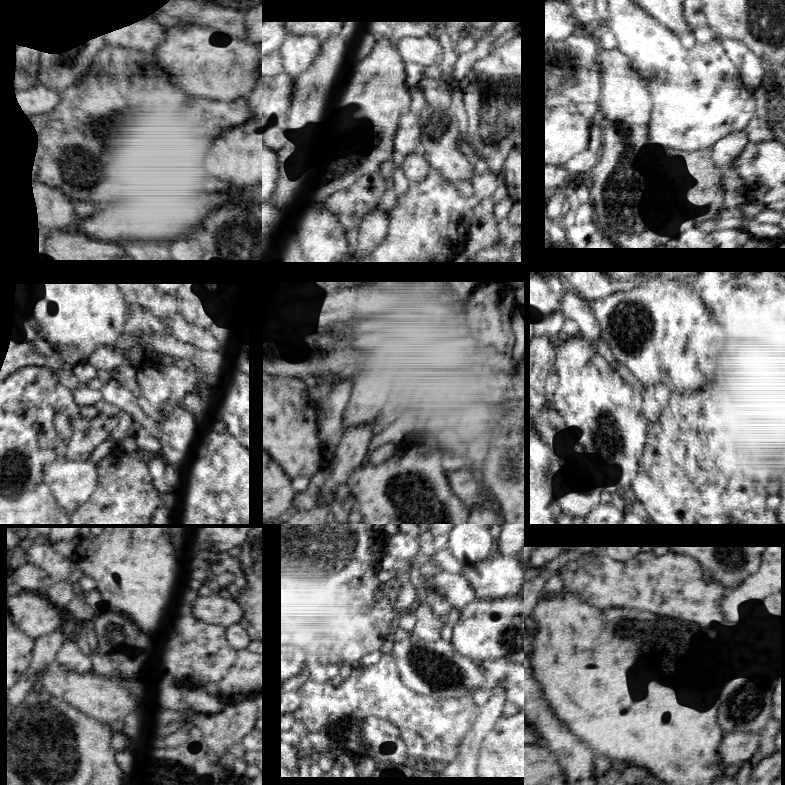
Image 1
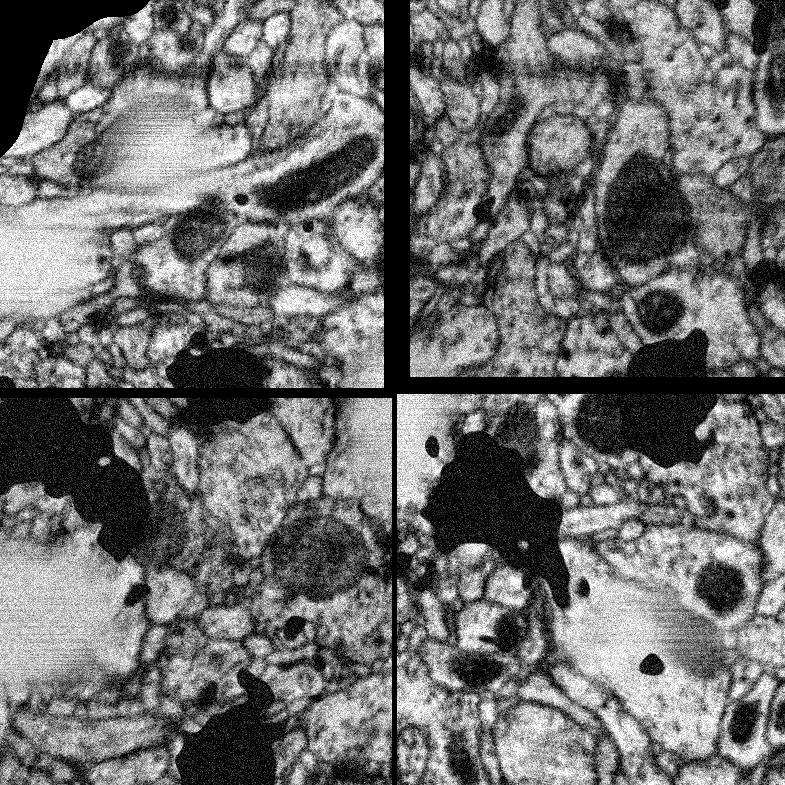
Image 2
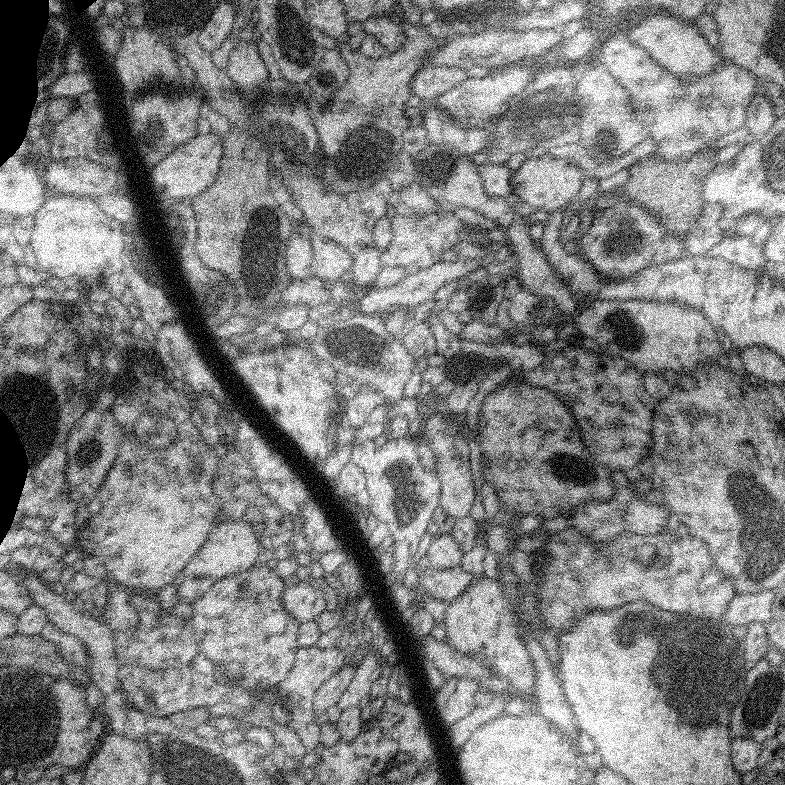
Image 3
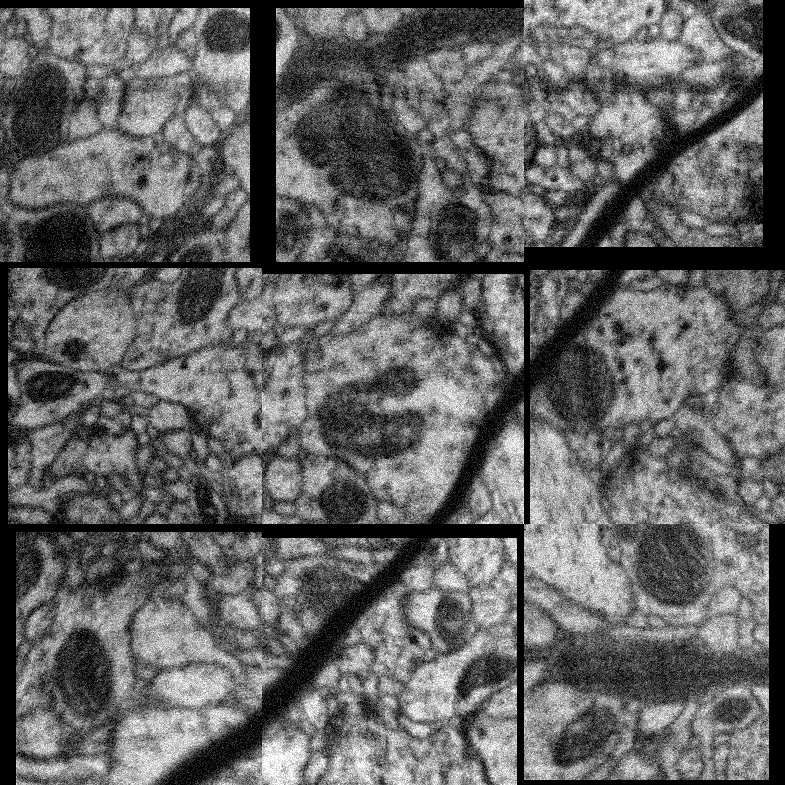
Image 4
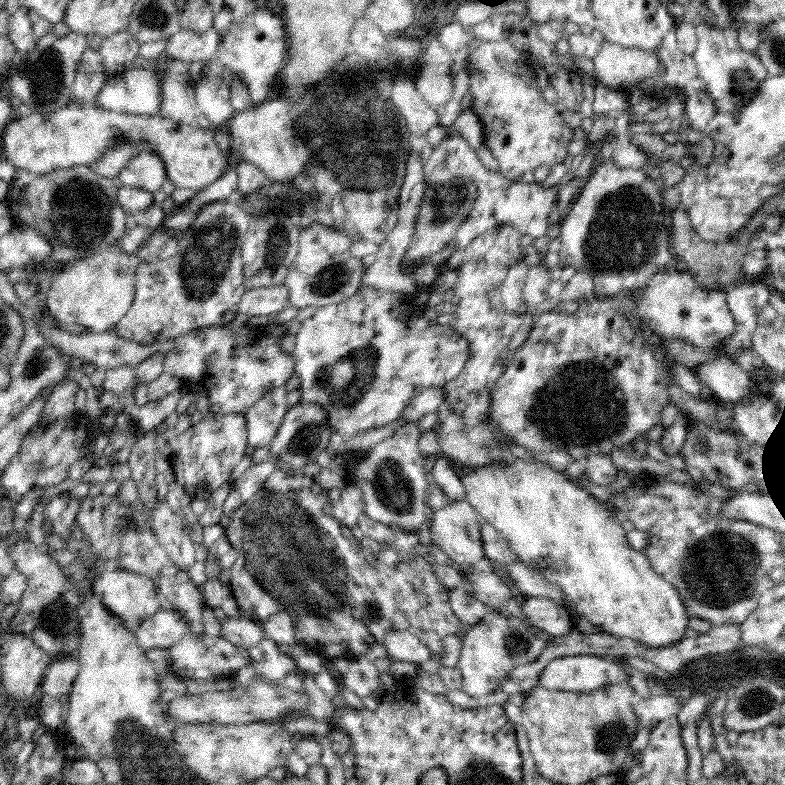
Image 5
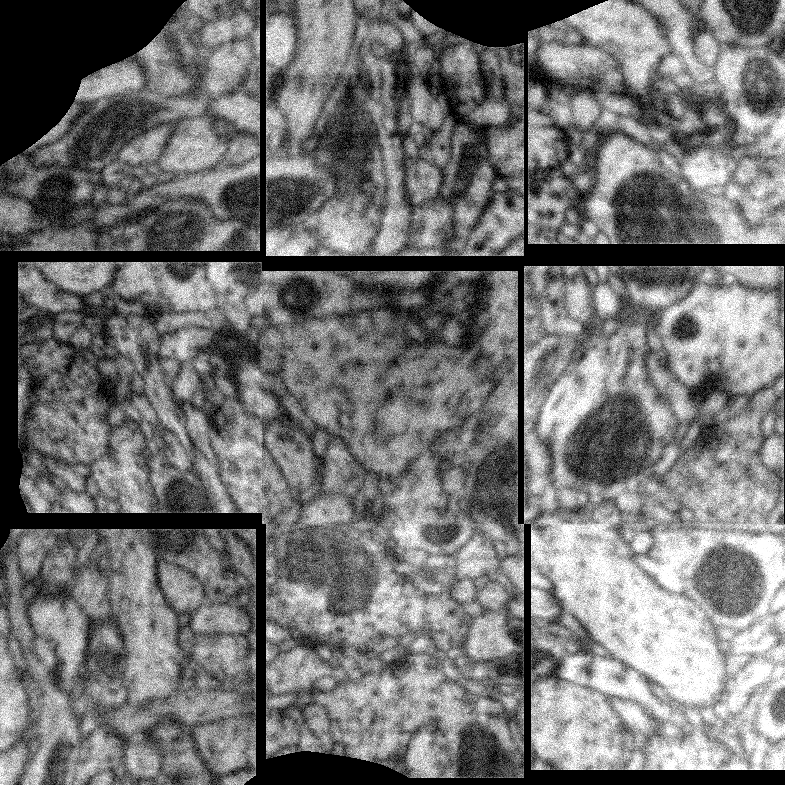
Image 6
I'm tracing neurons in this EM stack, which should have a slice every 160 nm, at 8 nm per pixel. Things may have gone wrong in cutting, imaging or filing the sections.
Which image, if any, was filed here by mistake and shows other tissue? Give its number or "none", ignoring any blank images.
none

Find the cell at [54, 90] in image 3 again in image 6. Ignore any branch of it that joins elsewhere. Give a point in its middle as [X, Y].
[117, 77]

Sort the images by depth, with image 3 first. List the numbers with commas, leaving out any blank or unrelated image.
3, 1, 2, 6, 5, 4

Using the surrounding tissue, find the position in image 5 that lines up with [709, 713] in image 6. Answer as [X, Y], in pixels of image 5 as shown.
[693, 699]

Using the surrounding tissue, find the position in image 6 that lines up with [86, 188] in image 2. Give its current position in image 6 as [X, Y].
[65, 184]

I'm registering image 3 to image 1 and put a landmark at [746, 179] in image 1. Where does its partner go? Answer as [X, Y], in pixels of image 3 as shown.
[738, 204]

